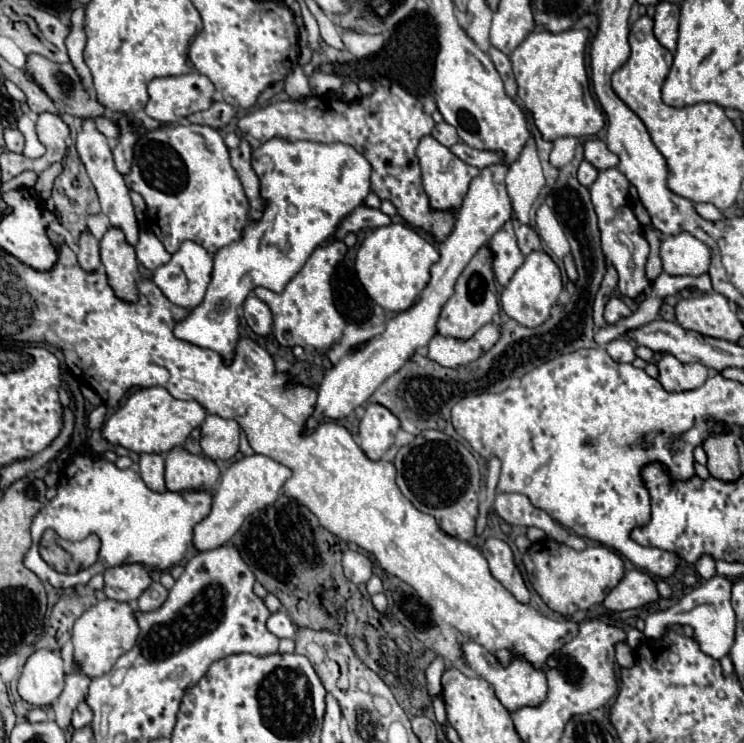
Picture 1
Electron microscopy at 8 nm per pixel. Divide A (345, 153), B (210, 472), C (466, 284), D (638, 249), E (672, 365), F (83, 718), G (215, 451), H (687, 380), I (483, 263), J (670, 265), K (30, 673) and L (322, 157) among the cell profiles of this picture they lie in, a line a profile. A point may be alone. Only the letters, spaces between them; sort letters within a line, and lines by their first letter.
A L
B
C I
D
E H
F
G
J
K

